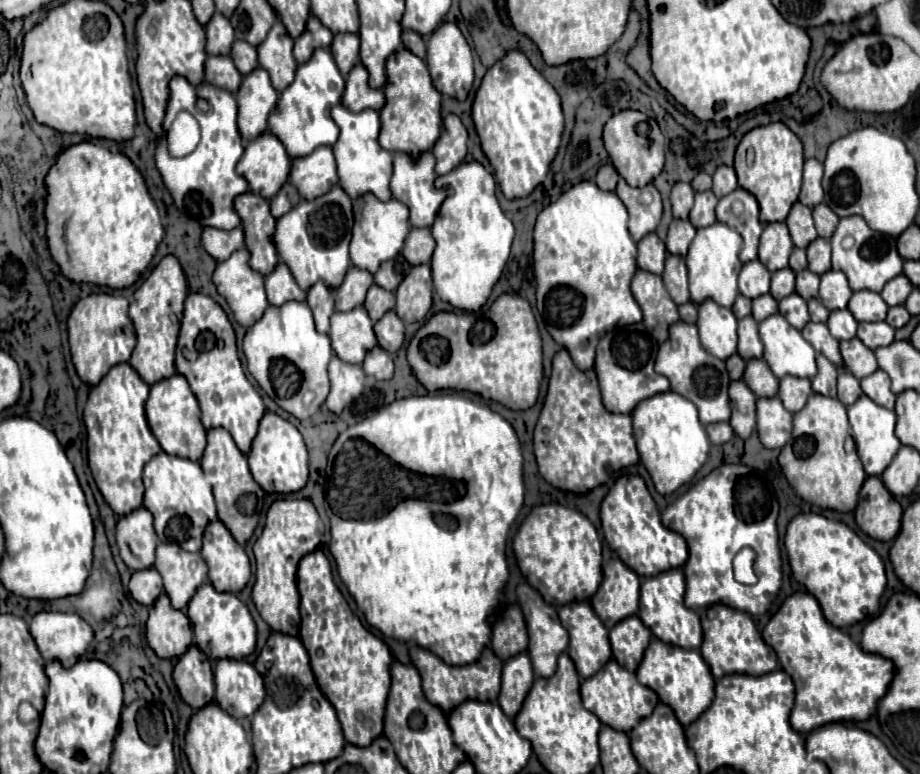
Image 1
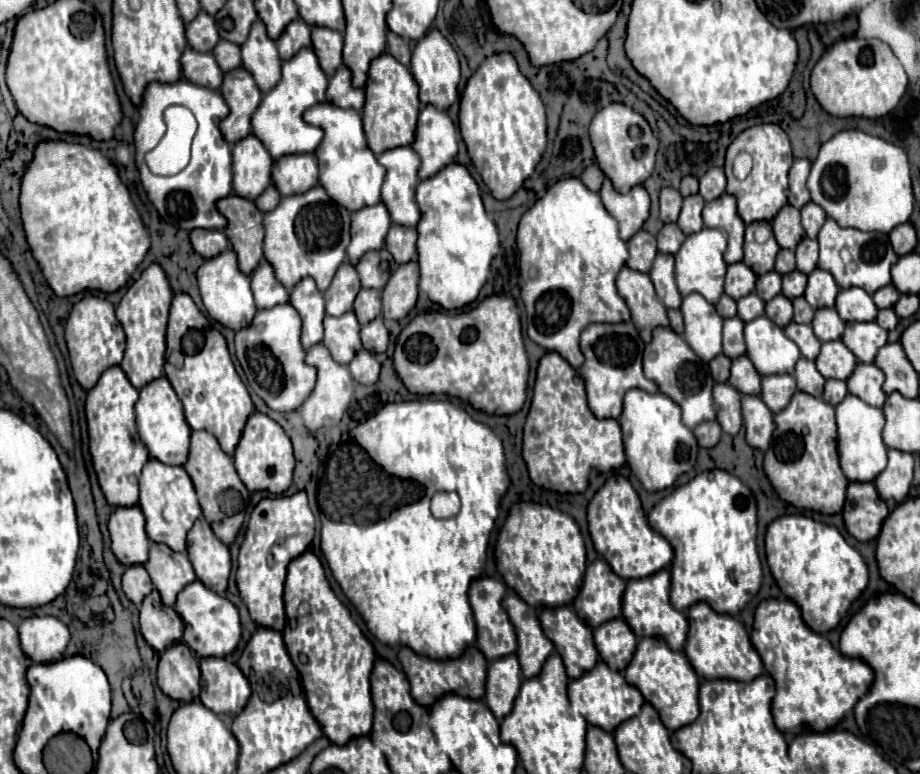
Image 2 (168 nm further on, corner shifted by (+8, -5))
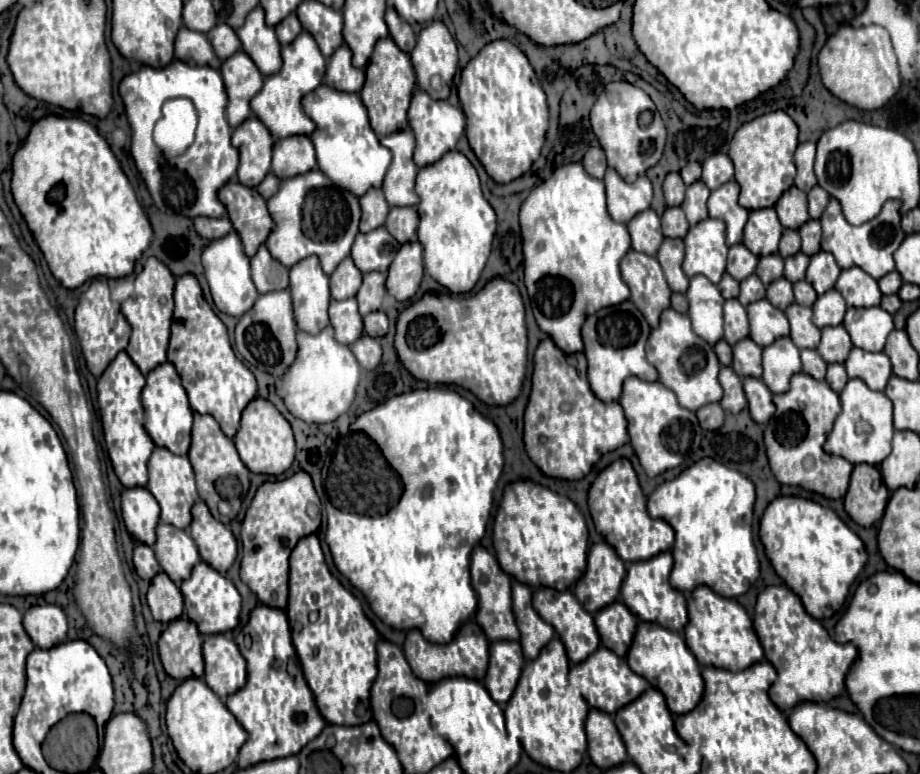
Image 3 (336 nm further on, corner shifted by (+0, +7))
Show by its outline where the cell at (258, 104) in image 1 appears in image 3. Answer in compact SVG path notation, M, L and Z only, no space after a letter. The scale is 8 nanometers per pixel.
M238 50L236 54L232 54L232 58L222 62L220 74L228 94L226 118L230 128L236 128L240 126L240 122L244 122L244 118L250 116L248 102L260 90L264 76L242 50Z

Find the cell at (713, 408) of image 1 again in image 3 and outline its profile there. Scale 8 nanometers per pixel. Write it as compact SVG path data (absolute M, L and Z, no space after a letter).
M672 308L664 310L660 326L654 328L648 336L646 358L658 370L658 380L676 394L680 406L688 410L698 410L704 404L720 402L722 398L722 386L718 384L720 362L714 354L714 348L692 332L690 318L686 314L680 314Z

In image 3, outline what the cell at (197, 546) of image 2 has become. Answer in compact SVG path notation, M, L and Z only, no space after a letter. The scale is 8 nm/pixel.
M202 500L192 506L190 534L202 560L208 562L214 570L220 570L220 574L226 574L226 570L236 560L238 544L232 530L220 520L212 518L208 506Z

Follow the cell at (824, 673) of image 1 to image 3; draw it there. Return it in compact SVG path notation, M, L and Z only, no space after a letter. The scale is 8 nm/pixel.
M768 586L758 594L754 630L762 642L766 660L778 672L768 696L782 712L790 710L802 700L828 702L844 690L846 672L858 654L856 646L834 642L826 628L804 612L800 598L796 598L788 586Z

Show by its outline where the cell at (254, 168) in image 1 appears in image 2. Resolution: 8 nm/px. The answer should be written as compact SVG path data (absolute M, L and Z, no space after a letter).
M248 134L244 142L238 142L232 150L232 174L234 194L256 200L272 182L272 156L264 144Z

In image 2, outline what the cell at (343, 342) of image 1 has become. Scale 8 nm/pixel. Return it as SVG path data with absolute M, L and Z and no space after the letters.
M346 312L344 316L326 316L324 318L324 340L332 358L338 364L350 364L356 352L362 350L360 342L360 324L354 312Z

